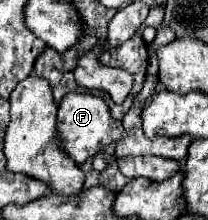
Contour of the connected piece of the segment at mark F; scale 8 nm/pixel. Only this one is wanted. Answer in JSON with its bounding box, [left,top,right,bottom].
[57,93,125,165]

